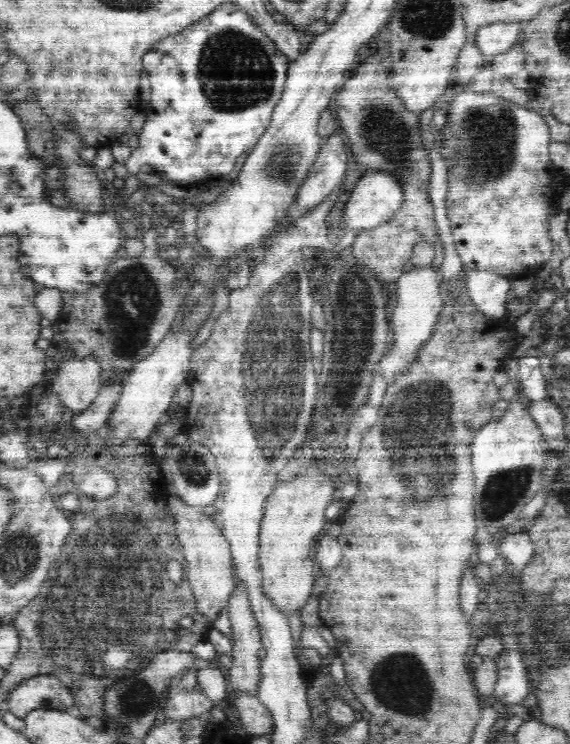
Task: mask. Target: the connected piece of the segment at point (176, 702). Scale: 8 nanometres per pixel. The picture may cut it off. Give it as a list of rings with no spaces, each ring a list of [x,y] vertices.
[[[173,683],[168,690],[164,702],[164,716],[169,720],[186,721],[188,718],[200,716],[212,709],[216,704],[199,689],[199,684],[191,691],[183,691],[177,683]]]

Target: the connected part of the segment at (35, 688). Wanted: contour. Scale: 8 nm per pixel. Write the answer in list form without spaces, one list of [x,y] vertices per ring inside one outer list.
[[[38,674],[22,680],[10,692],[5,706],[14,716],[24,718],[30,710],[48,708],[72,711],[75,698],[68,686],[51,674]]]

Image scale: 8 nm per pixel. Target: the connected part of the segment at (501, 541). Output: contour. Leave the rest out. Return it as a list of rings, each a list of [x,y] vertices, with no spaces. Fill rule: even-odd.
[[[528,531],[501,536],[502,538],[497,538],[500,556],[506,559],[510,567],[524,568],[533,558],[536,549]]]

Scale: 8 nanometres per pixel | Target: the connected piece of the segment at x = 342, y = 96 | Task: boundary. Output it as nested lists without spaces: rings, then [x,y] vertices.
[[[366,60],[357,63],[356,67],[348,73],[346,82],[341,85],[336,98],[332,101],[332,109],[338,120],[341,130],[348,147],[348,151],[354,155],[354,162],[363,170],[381,170],[386,174],[391,174],[399,183],[404,194],[401,207],[386,222],[370,230],[359,231],[355,236],[352,246],[352,254],[357,260],[368,267],[372,272],[383,280],[396,280],[410,266],[412,250],[416,242],[425,239],[425,242],[436,244],[438,240],[438,227],[434,214],[434,205],[429,195],[430,177],[432,176],[432,162],[430,152],[424,145],[422,130],[420,130],[420,113],[414,113],[404,105],[394,89],[388,86],[388,69],[382,66],[380,60]]]

